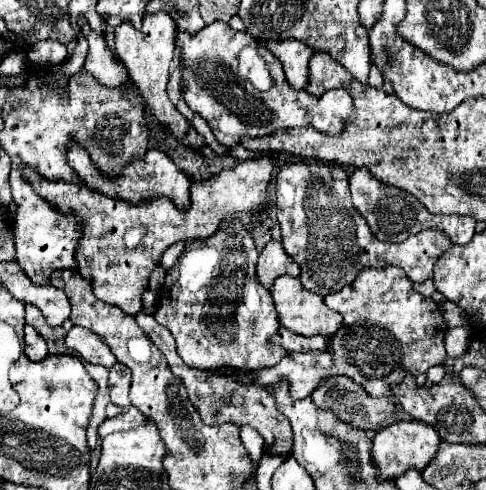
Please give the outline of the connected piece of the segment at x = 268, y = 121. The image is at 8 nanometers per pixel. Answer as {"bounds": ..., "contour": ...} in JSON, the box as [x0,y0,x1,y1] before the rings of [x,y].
{"bounds":[175,21,353,147],"contour":[[[215,21],[205,25],[197,35],[189,35],[187,31],[175,31],[177,43],[183,47],[181,61],[185,63],[185,101],[191,105],[195,113],[199,113],[211,127],[219,145],[235,147],[241,143],[243,137],[267,137],[273,135],[277,129],[293,129],[293,127],[315,127],[325,135],[341,135],[347,129],[353,99],[343,89],[325,91],[321,97],[315,97],[307,91],[295,91],[289,87],[283,67],[279,59],[267,51],[265,43],[247,35],[245,31],[233,31],[227,23]]]}

